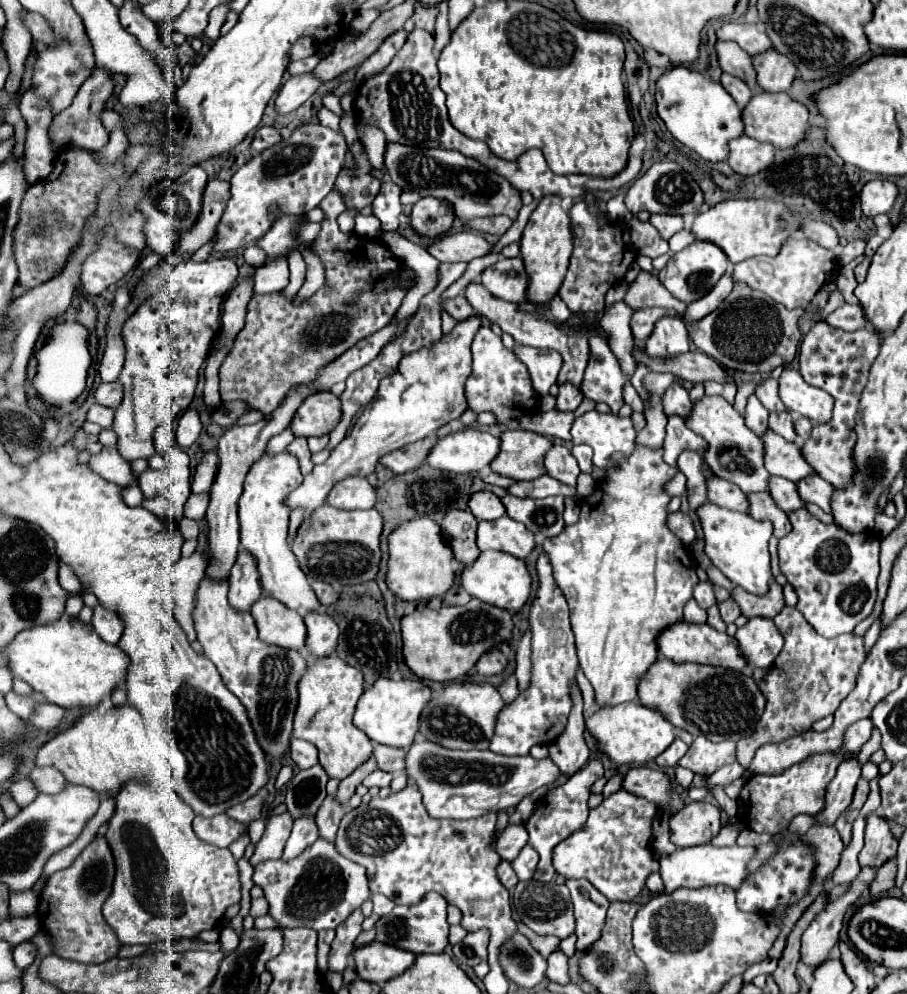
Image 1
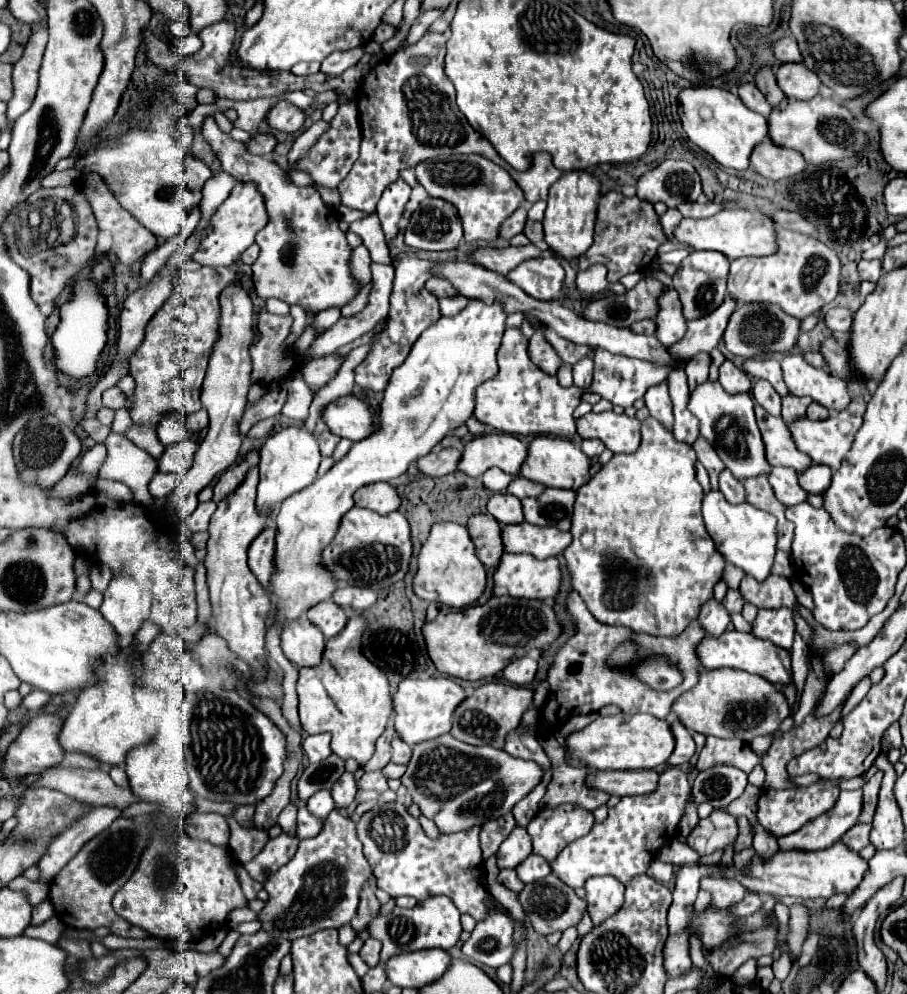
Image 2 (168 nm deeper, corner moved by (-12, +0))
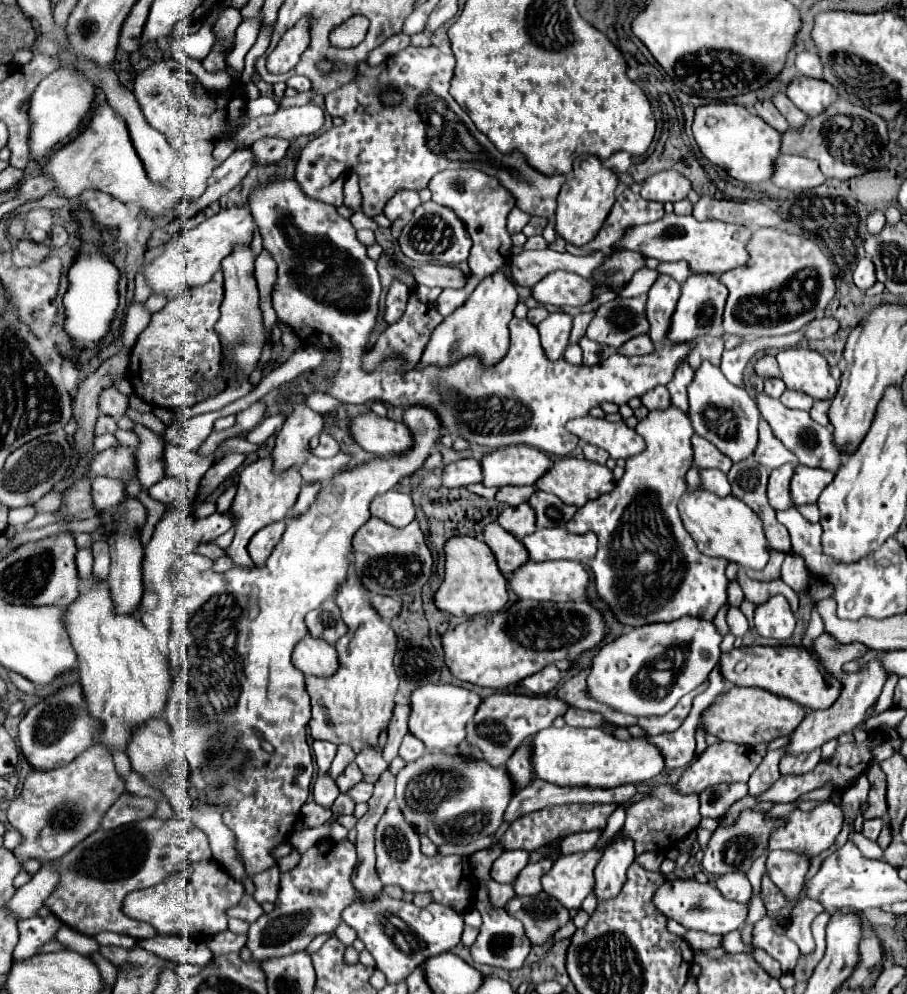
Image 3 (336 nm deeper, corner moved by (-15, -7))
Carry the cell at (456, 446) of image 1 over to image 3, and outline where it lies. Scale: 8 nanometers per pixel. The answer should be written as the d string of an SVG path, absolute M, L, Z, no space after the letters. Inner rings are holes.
M509 445L495 449L481 459L483 485L535 485L535 481L553 465L553 461L539 449L527 445Z

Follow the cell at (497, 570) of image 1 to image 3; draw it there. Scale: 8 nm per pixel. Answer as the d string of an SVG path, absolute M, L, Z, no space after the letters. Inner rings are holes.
M527 561L523 569L515 569L515 573L509 577L509 587L519 599L535 599L535 601L585 599L587 583L589 583L589 575L585 567L577 561L545 561L545 563Z

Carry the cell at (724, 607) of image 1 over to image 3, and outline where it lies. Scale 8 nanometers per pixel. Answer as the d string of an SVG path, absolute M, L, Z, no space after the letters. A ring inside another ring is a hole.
M731 581L729 583L729 589L727 589L727 599L729 599L729 603L731 603L731 607L739 607L741 603L743 603L743 591L741 591L741 587L739 587L739 583L737 581Z

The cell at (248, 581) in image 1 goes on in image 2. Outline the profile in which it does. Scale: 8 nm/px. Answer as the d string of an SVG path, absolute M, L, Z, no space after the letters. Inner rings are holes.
M266 526L250 544L248 548L248 566L260 580L260 584L266 588L268 578L272 578L272 554L274 554L274 540L276 540L276 528Z

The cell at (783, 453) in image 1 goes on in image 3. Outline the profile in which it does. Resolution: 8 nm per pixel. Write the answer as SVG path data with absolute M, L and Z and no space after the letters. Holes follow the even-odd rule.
M763 419L759 423L759 445L755 449L755 461L765 465L767 469L779 469L785 463L793 463L795 467L799 465L797 457L773 435L771 427Z

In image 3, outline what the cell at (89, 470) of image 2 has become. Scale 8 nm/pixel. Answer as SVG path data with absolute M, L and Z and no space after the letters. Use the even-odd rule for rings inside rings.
M51 491L38 501L34 507L37 513L57 511L63 505L63 491Z

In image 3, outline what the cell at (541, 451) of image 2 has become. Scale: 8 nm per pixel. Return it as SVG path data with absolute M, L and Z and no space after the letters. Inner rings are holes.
M563 457L555 461L555 467L551 467L551 473L545 473L537 483L537 489L553 493L557 497L561 497L561 501L565 501L567 505L575 505L575 507L583 507L587 501L597 499L603 493L609 493L613 489L613 473L599 463L587 461L587 459L577 459L577 457Z

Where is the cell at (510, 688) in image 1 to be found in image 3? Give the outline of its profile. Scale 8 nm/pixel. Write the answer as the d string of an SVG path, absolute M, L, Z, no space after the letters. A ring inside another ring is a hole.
M527 737L527 741L523 741L519 751L515 751L505 765L507 771L511 773L513 781L515 781L515 787L525 787L533 777L533 765L531 765L531 751L529 749L531 749L531 737Z

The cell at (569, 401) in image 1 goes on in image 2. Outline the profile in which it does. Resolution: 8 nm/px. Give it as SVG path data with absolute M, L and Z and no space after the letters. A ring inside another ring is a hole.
M592 354L574 364L574 384L588 386L590 380L592 380Z

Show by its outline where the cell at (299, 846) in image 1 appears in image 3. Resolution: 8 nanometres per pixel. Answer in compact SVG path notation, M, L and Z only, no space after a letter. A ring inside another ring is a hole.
M321 773L319 779L317 779L317 783L315 783L315 787L313 787L313 795L315 795L315 801L319 805L323 805L323 807L329 809L329 807L333 807L335 799L339 795L339 789L337 789L337 785L335 785L335 781L331 777L327 777L325 773Z

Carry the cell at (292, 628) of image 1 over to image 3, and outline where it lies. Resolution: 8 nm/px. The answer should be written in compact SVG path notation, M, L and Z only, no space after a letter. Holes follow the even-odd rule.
M307 635L295 645L293 665L303 675L329 677L331 673L337 671L337 651L327 641Z

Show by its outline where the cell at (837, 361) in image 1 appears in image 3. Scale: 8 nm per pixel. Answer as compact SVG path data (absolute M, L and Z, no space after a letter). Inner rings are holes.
M757 393L755 397L761 415L765 417L765 421L771 425L773 433L783 441L783 445L799 459L801 465L807 467L821 467L827 471L837 471L843 463L841 449L835 445L833 438L833 429L831 426L823 427L817 425L807 411L799 411L799 409L787 409L781 405L779 399L771 399L765 393Z

